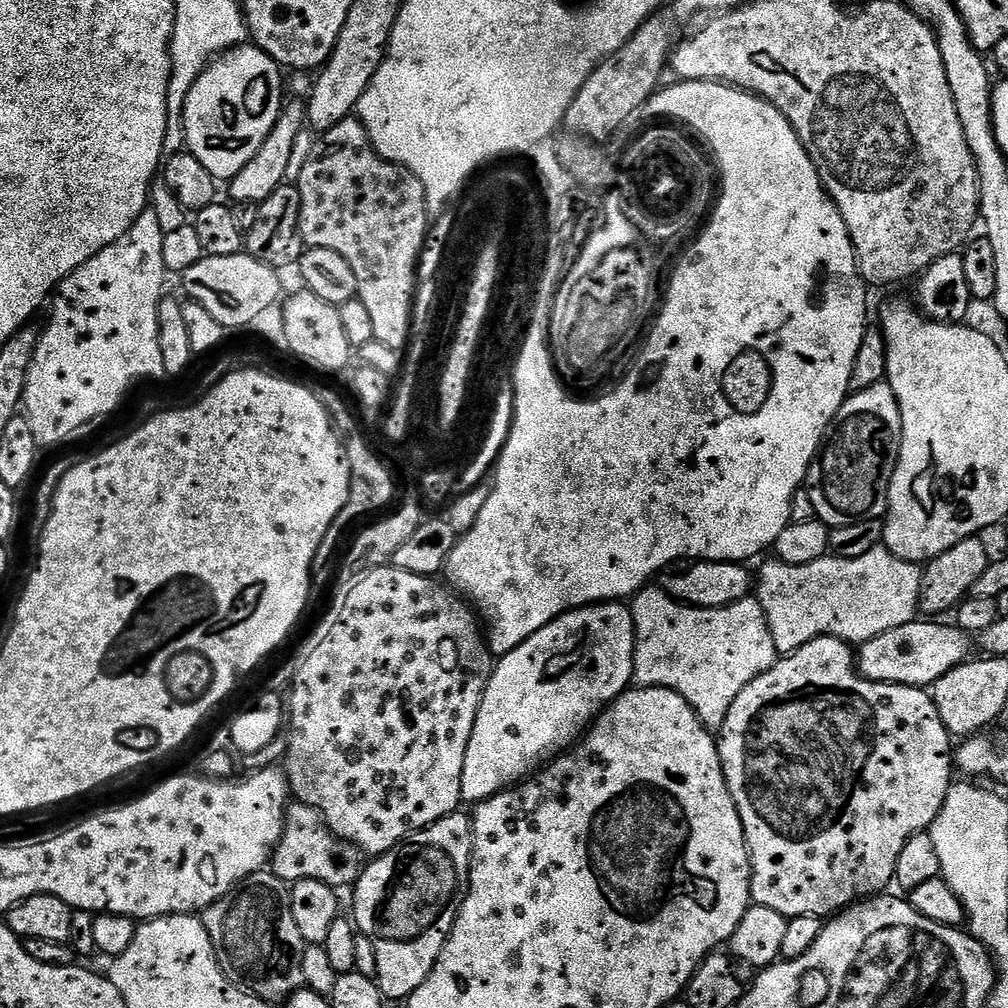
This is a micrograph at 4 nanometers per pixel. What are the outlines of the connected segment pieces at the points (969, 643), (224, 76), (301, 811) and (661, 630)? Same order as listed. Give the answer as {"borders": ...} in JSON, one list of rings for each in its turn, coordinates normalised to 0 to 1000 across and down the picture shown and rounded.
{"borders":[[[[910,613],[899,621],[891,621],[891,625],[879,625],[879,629],[871,629],[871,633],[863,633],[851,643],[851,666],[853,670],[872,679],[894,679],[904,683],[920,684],[928,679],[935,669],[946,665],[951,659],[957,658],[965,650],[966,635],[961,628],[943,618],[921,617],[916,619],[916,614]]],[[[239,46],[218,53],[192,81],[183,102],[183,141],[186,150],[190,151],[192,157],[196,157],[196,161],[200,161],[200,165],[204,165],[204,169],[208,169],[208,173],[216,181],[232,178],[240,165],[244,165],[244,161],[248,161],[248,157],[256,153],[256,145],[264,141],[272,121],[276,121],[276,113],[284,102],[282,79],[278,74],[278,64],[258,48]]],[[[297,796],[287,797],[286,802],[282,805],[280,831],[276,835],[268,854],[268,863],[276,872],[281,873],[287,879],[296,876],[297,873],[314,873],[315,875],[323,875],[323,879],[328,881],[340,883],[344,877],[345,880],[352,879],[357,874],[357,868],[361,866],[362,860],[362,846],[358,845],[355,839],[330,829],[327,819],[315,804]]],[[[647,582],[636,583],[625,595],[631,626],[628,676],[636,683],[664,683],[677,688],[699,722],[713,727],[728,692],[770,660],[772,648],[760,609],[746,589],[724,601],[689,603],[664,591],[658,582]]]]}

